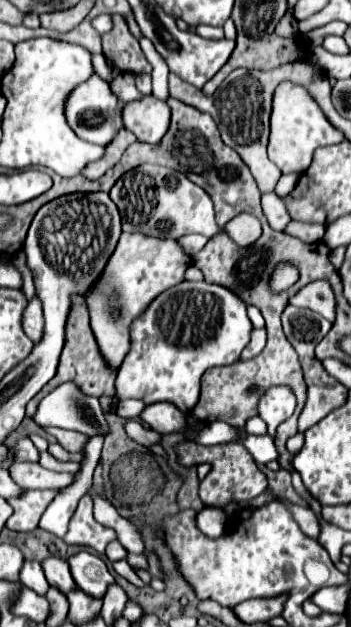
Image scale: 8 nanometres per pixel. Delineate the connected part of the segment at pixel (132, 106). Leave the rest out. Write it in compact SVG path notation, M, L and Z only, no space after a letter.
M152 94L142 101L130 101L122 109L126 129L134 131L138 141L144 143L160 143L166 135L170 123L171 110L164 101L156 99Z

